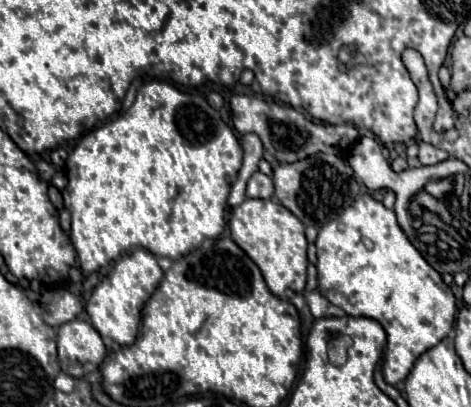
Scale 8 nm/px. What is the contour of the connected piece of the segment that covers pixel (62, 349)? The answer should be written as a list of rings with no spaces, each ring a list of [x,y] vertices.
[[[72,320],[58,328],[58,358],[62,372],[82,378],[102,364],[106,346],[90,322]]]

